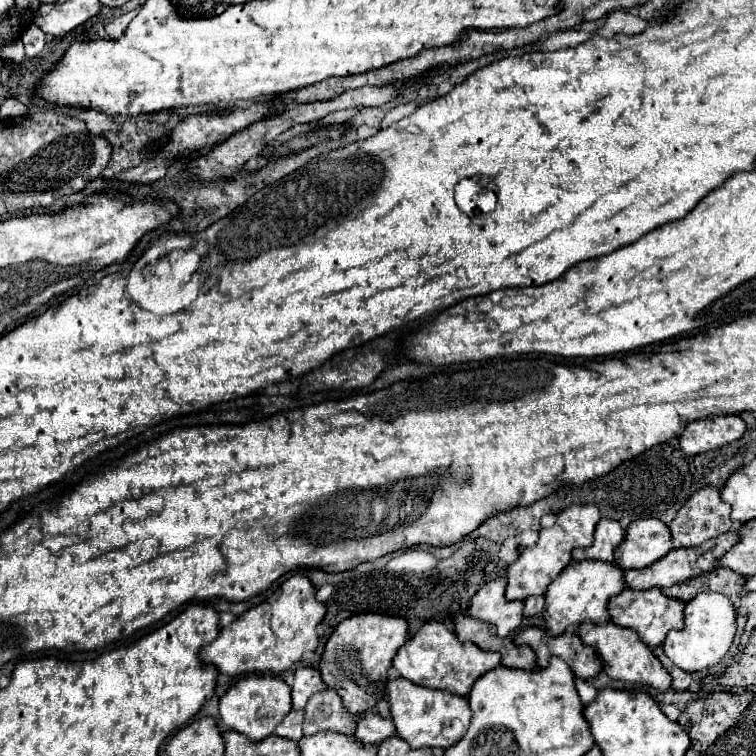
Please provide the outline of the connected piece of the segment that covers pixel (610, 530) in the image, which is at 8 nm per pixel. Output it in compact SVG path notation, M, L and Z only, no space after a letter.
M600 520L594 532L594 544L590 548L577 549L572 552L572 560L602 560L602 562L614 562L614 546L618 546L624 538L624 530L614 520Z

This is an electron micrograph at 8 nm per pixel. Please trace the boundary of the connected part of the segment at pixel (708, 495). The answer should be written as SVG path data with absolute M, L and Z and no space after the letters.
M706 486L686 500L668 528L676 546L700 546L702 542L732 530L730 506L720 498L718 488Z

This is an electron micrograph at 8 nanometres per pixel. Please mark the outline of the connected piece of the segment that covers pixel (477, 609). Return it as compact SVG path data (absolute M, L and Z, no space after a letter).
M504 578L492 580L474 594L468 606L468 616L494 624L498 628L498 636L510 636L512 632L518 630L524 608L524 602L520 600L508 602L504 598L504 588L506 588Z

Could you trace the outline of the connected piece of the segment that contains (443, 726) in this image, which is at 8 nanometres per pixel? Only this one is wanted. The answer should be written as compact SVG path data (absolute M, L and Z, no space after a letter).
M404 678L388 680L386 694L388 694L388 702L390 702L392 722L398 730L398 736L402 740L406 740L412 748L428 746L428 748L446 750L446 748L454 746L454 742L464 738L464 734L470 726L472 710L470 710L468 700L462 696L454 696L450 692L440 692L440 690L430 690L430 688L412 684Z

